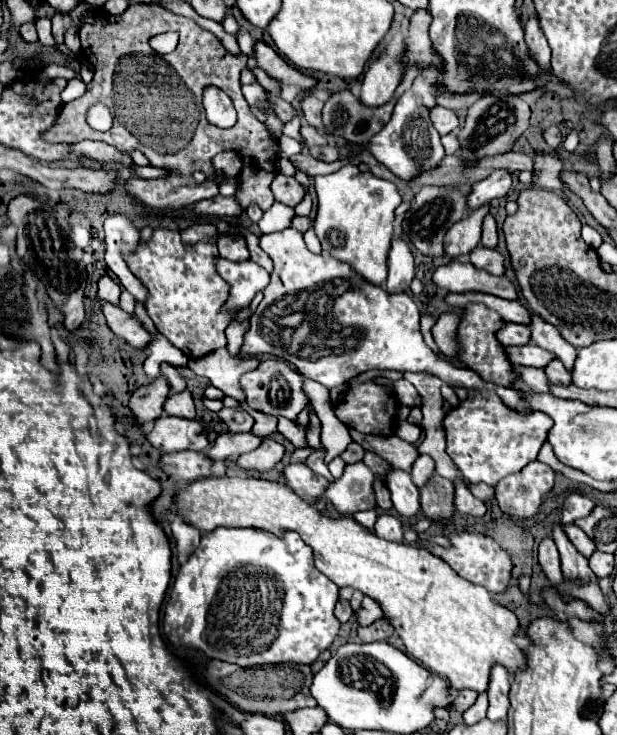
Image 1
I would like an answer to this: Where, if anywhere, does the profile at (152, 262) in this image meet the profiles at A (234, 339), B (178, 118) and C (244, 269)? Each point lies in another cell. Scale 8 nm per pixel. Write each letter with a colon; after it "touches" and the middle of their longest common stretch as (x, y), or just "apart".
A: touches (225, 334)
B: apart
C: touches (226, 282)

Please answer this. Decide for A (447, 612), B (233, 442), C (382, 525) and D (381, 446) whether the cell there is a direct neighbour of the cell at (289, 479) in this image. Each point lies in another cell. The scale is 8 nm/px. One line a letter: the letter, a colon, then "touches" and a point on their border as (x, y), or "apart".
A: touches (296, 493)
B: apart
C: apart
D: apart

